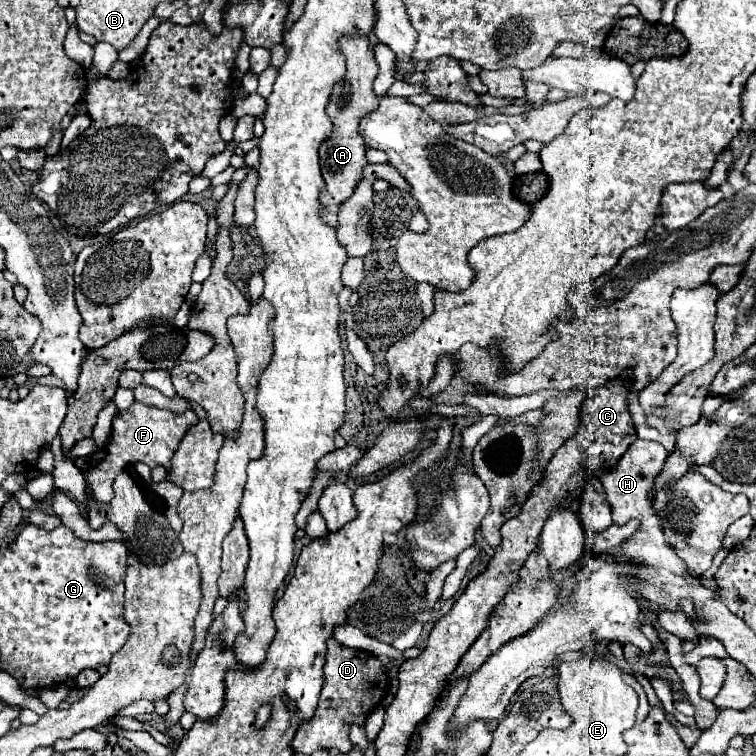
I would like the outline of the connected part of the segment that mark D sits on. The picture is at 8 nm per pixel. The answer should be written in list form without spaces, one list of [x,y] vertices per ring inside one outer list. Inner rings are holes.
[[[334,638],[328,642],[320,704],[318,704],[312,720],[304,722],[298,728],[298,732],[292,740],[292,748],[296,752],[312,754],[318,748],[338,748],[340,752],[350,752],[350,748],[352,748],[352,742],[348,738],[350,726],[364,724],[368,714],[380,704],[380,698],[388,690],[386,666],[380,664],[376,656],[364,656],[364,654],[370,654],[370,652],[342,646]]]

